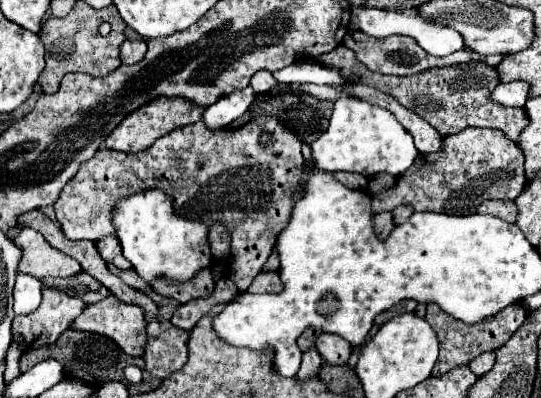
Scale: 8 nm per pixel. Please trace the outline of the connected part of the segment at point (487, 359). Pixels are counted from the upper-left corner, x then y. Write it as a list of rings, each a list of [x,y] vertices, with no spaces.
[[[492,351],[492,353],[482,353],[482,355],[478,355],[474,361],[470,361],[470,369],[478,375],[478,377],[482,377],[486,371],[490,371],[492,367],[494,367],[494,361],[496,361],[496,353]]]

